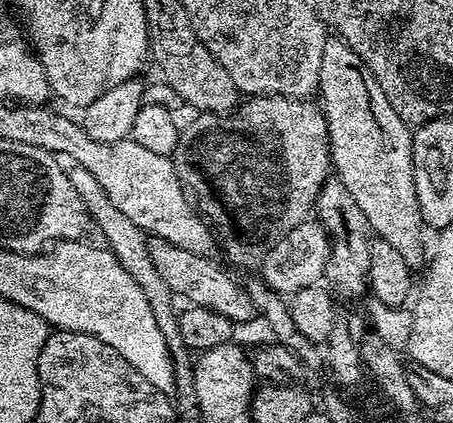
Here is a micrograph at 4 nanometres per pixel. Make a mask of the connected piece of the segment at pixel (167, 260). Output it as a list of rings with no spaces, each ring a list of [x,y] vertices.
[[[157,238],[151,239],[149,245],[152,265],[156,266],[157,273],[164,278],[175,297],[182,299],[183,296],[191,305],[224,314],[238,326],[242,326],[245,320],[255,319],[254,303],[250,301],[245,287],[237,284],[224,269],[217,268],[213,259],[186,252]]]

